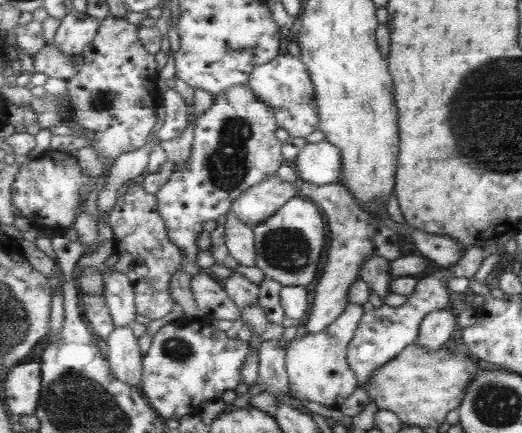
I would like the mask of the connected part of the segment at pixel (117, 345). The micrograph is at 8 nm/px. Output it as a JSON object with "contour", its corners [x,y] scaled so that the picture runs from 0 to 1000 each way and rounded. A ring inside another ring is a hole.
{"contour":[[[224,758],[203,785],[209,794],[209,834],[218,866],[241,887],[272,901],[278,873],[278,822],[253,758]]]}

